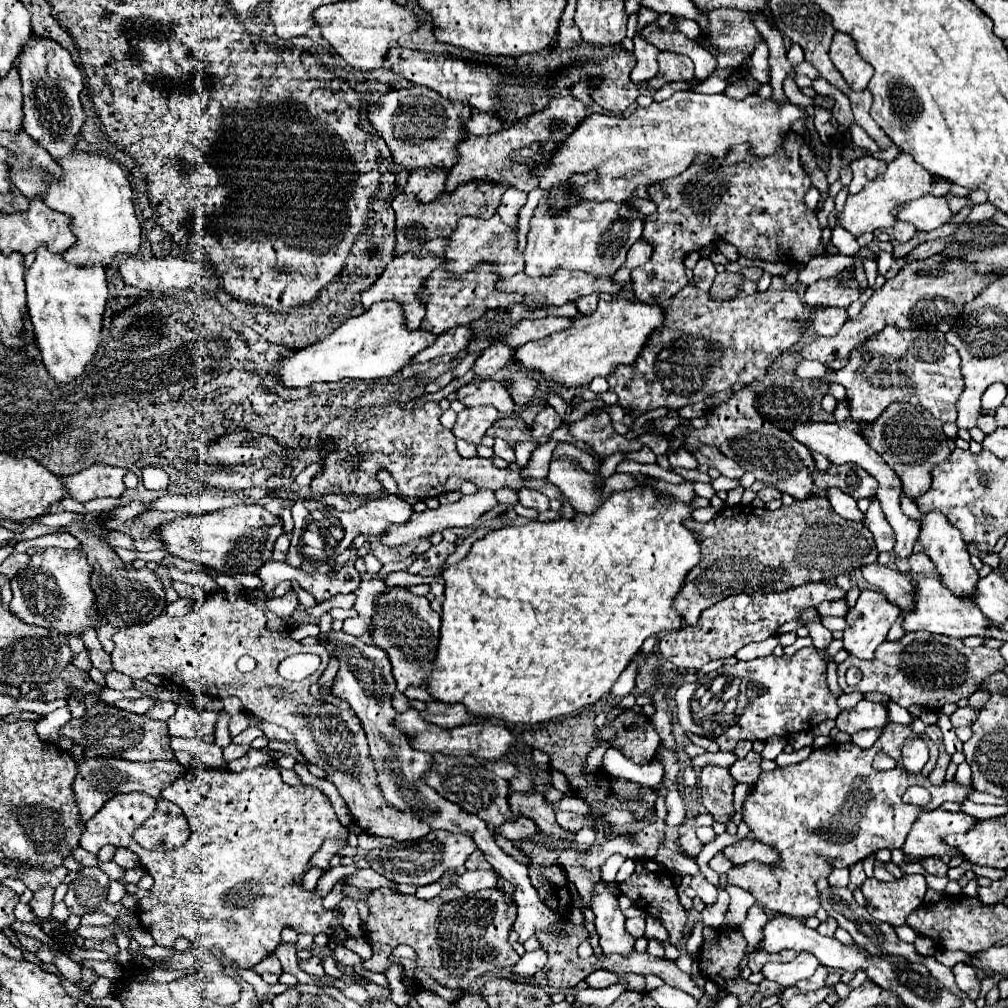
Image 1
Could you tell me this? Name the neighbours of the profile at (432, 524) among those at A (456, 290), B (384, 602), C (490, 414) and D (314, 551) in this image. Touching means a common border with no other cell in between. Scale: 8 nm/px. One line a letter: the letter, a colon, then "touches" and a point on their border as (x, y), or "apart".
A: apart
B: apart
C: apart
D: touches (397, 524)

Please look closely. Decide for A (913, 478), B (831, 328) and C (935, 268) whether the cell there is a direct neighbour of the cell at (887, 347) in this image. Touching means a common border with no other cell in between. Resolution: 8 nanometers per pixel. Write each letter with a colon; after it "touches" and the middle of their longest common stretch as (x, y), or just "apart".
A: touches (913, 404)
B: apart
C: touches (910, 329)

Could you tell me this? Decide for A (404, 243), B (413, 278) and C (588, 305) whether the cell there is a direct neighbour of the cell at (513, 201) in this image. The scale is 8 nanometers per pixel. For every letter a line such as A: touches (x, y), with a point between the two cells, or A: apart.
A: touches (501, 199)
B: apart
C: apart

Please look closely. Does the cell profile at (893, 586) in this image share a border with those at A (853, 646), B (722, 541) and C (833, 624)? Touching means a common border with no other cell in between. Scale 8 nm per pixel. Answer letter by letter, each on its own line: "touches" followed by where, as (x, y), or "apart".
A: touches (888, 599)
B: touches (868, 564)
C: apart

